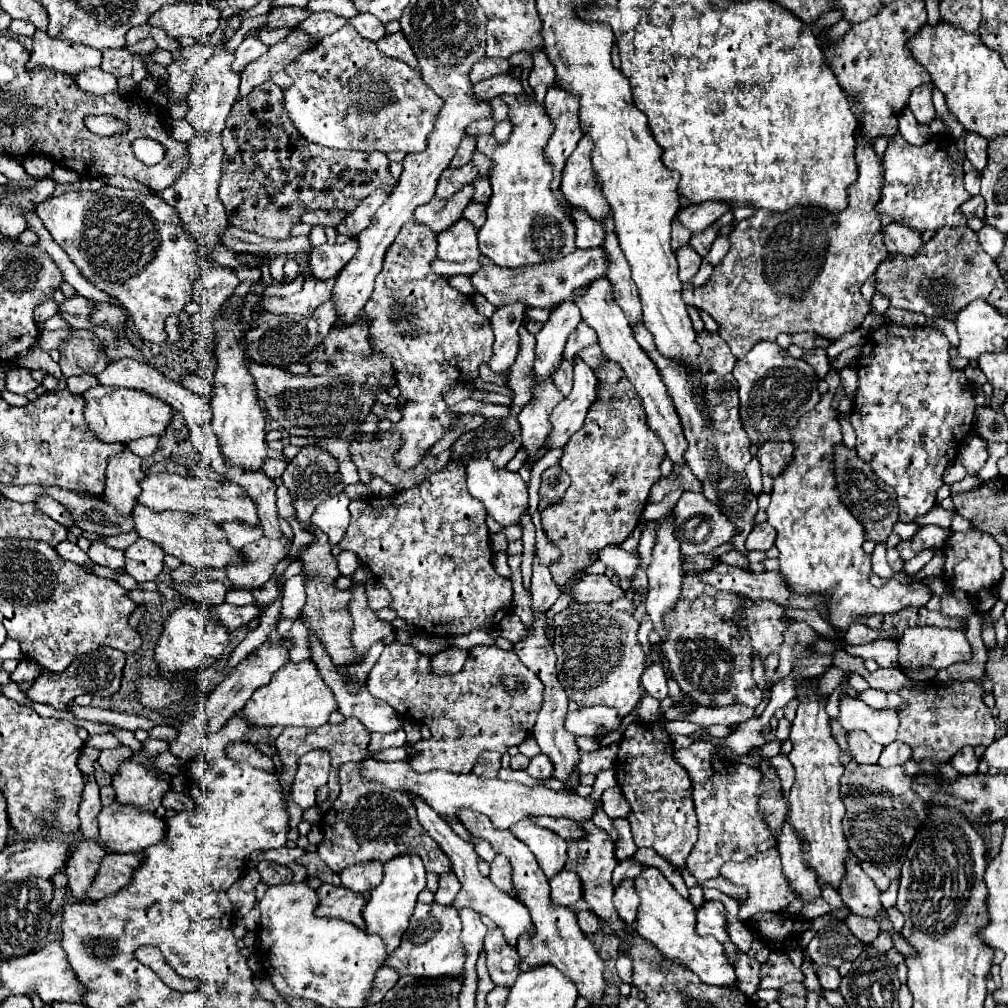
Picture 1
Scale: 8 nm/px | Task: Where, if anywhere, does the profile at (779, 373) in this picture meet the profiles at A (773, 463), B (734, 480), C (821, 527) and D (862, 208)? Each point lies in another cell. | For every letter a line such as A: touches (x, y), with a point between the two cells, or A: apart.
A: touches (774, 441)
B: touches (738, 403)
C: touches (802, 416)
D: touches (753, 346)

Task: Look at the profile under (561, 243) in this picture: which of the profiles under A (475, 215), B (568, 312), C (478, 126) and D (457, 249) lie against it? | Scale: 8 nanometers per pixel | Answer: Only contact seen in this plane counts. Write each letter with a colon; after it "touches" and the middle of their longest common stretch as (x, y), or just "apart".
A: touches (486, 217)
B: apart
C: touches (484, 133)
D: touches (477, 244)

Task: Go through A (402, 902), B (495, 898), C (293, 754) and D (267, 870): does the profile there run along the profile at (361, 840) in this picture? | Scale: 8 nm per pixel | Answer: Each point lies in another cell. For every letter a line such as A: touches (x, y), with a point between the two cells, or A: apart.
A: touches (410, 851)
B: touches (429, 835)
C: touches (348, 762)
D: apart

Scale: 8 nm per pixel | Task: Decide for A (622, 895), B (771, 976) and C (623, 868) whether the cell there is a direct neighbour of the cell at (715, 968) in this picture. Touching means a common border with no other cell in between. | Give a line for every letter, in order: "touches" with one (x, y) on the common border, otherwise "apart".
A: touches (639, 898)
B: apart
C: touches (640, 874)

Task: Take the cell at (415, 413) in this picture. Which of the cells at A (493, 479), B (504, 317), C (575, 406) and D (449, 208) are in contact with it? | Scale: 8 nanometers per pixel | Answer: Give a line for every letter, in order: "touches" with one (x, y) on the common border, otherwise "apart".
A: apart
B: touches (493, 341)
C: apart
D: touches (424, 225)

